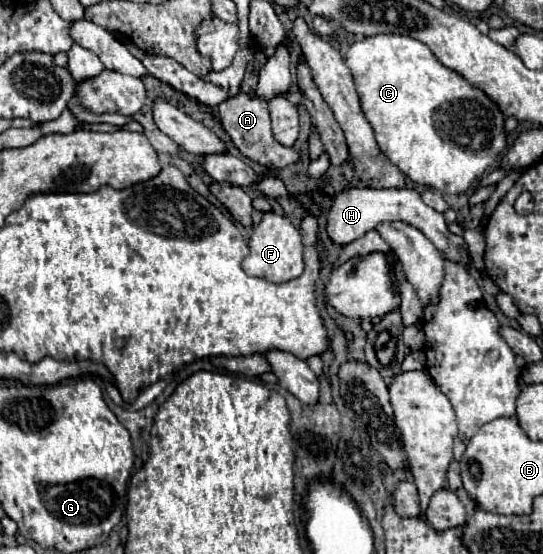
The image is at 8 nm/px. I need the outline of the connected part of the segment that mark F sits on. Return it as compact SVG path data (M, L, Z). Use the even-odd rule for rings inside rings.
M264 213L262 221L254 227L254 233L250 237L250 255L242 261L242 269L248 275L264 277L272 283L284 283L294 277L300 277L304 271L302 263L302 235L292 225L290 219L276 215L276 213Z

